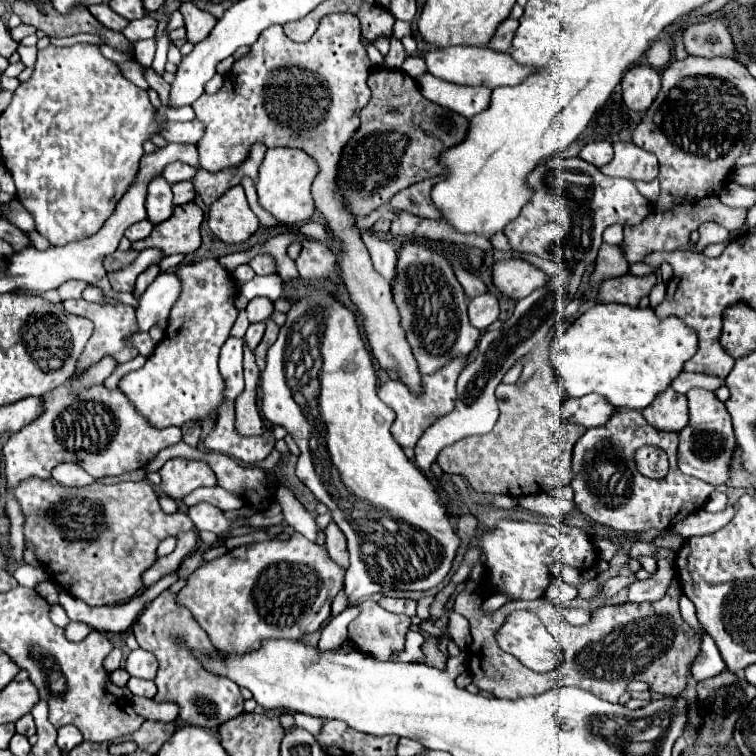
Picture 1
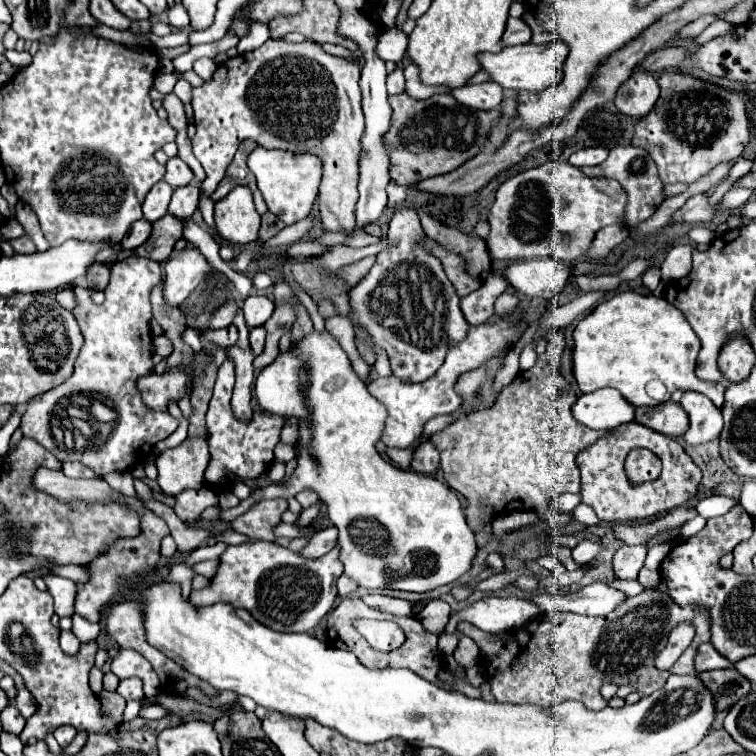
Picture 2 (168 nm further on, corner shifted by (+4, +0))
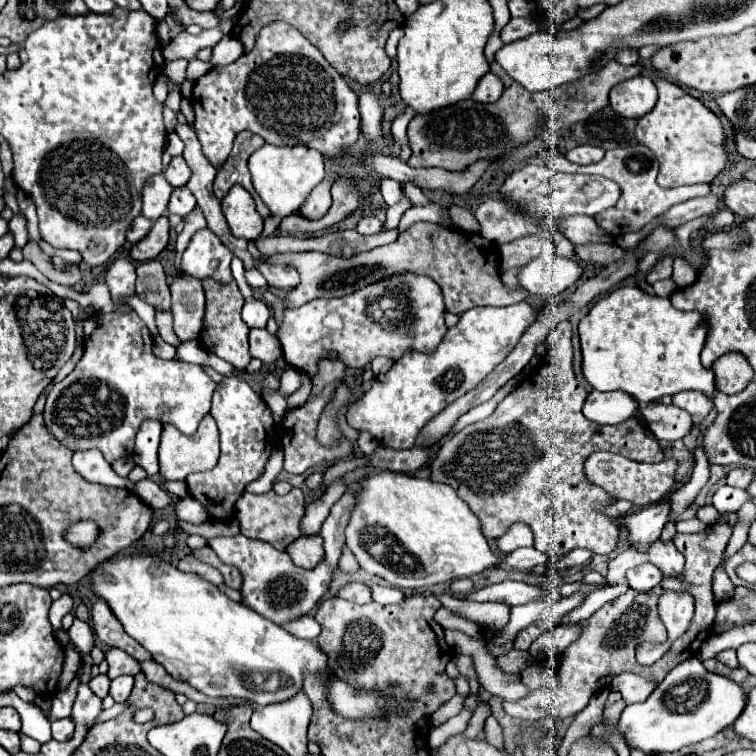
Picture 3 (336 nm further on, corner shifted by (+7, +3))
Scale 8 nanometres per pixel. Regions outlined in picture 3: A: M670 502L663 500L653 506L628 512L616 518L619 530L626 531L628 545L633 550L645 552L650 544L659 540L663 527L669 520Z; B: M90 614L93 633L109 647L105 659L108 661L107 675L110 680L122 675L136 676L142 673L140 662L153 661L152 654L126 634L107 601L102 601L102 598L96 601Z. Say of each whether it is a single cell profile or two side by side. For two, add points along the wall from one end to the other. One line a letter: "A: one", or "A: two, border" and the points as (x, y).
A: one
B: two, border (109, 648), (119, 647), (139, 662)

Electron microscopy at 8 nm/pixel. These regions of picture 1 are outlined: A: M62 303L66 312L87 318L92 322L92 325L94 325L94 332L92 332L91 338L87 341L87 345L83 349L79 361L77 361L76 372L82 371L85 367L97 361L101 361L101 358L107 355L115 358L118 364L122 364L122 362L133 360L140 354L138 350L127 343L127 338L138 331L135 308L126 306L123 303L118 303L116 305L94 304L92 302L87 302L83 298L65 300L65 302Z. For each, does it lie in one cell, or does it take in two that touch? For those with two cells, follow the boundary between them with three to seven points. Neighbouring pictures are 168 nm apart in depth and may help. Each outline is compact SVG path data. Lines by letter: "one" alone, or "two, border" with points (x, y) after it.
A: one

